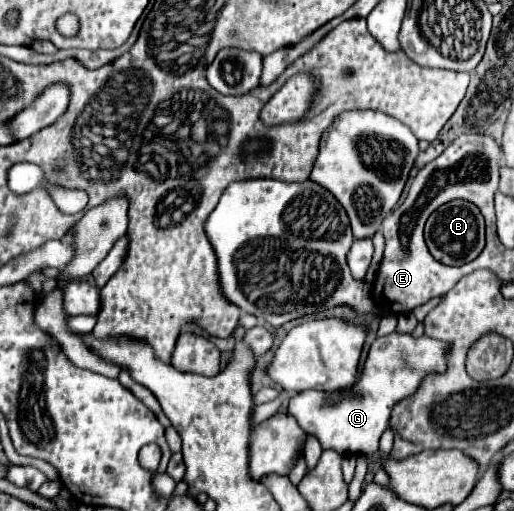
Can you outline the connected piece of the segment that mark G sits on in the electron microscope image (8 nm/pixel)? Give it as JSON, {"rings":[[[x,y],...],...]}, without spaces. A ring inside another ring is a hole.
{"rings":[[[388,334],[376,338],[370,346],[364,370],[354,386],[340,392],[320,392],[304,390],[294,396],[288,404],[288,414],[296,418],[300,428],[308,434],[314,434],[324,450],[336,450],[338,454],[376,454],[378,440],[388,428],[392,406],[416,392],[420,380],[428,372],[446,370],[446,344],[420,336],[418,340],[410,334]],[[338,396],[338,400],[336,400]],[[342,396],[342,398],[340,398]]]}

